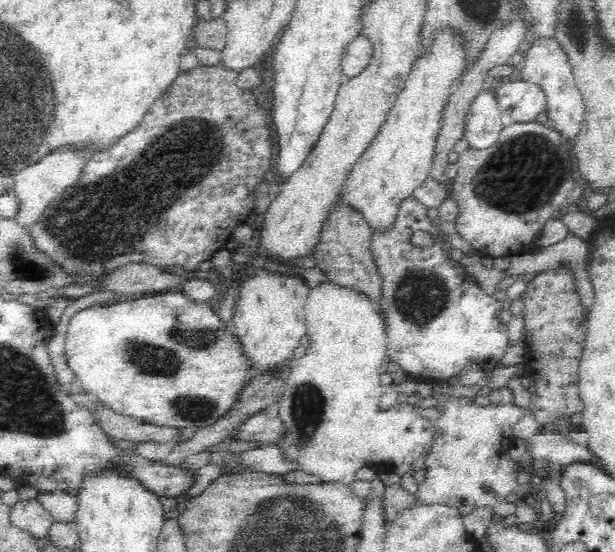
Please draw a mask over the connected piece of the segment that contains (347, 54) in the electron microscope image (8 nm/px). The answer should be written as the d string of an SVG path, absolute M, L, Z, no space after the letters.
M362 33L355 35L343 50L340 64L344 79L353 79L367 69L372 55L373 48L370 39Z

